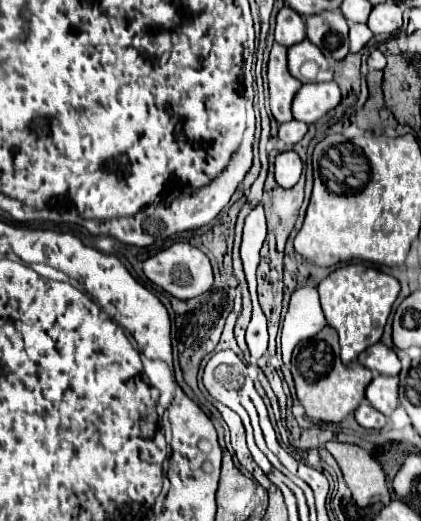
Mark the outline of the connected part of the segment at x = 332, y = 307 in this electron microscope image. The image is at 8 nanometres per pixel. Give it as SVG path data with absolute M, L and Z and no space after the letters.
M347 263L335 269L329 277L319 283L321 307L327 323L337 329L341 341L341 361L349 363L357 359L367 347L377 343L383 335L391 307L399 295L399 281L387 273L377 271L365 263Z

